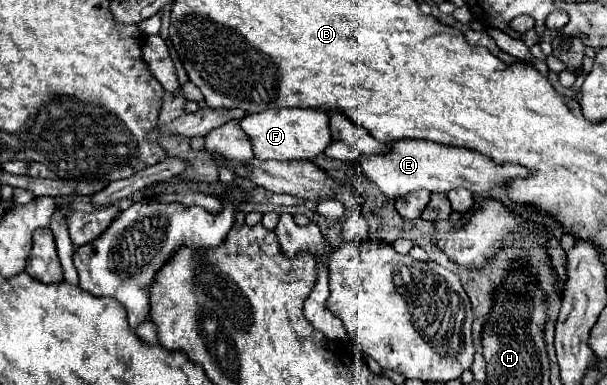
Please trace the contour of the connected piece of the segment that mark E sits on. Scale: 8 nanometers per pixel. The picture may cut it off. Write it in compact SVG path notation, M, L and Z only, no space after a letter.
M401 139L389 145L389 153L363 155L357 161L365 179L375 183L383 195L389 199L399 199L417 189L427 189L431 193L447 193L457 187L465 187L471 193L483 193L491 187L511 179L529 175L521 165L497 165L489 157L479 155L477 151L461 149L461 147L445 147L441 143L429 143L421 139Z

